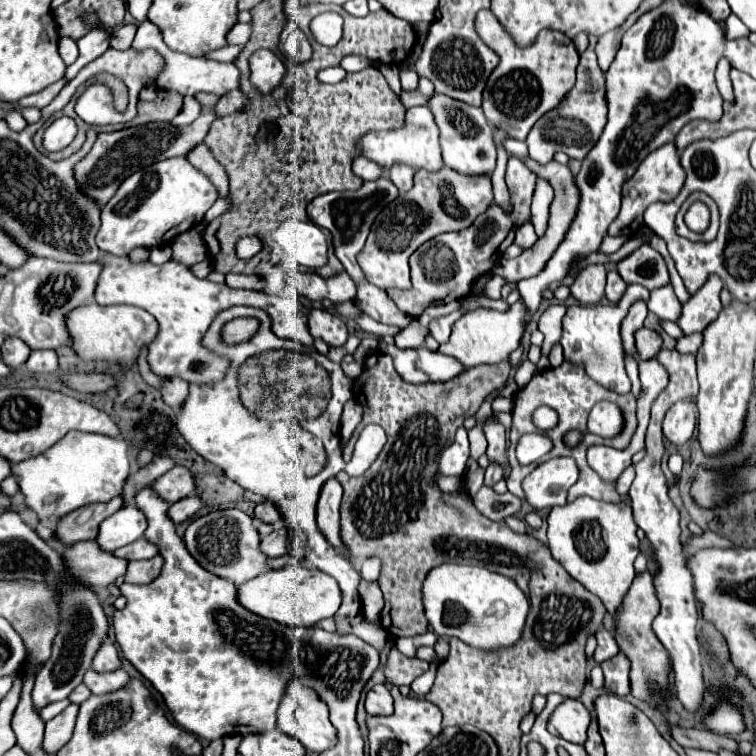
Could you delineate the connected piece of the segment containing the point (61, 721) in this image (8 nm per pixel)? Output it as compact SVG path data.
M70 704L64 712L46 722L46 732L42 742L42 748L46 752L58 752L72 738L76 716L78 716L78 706Z

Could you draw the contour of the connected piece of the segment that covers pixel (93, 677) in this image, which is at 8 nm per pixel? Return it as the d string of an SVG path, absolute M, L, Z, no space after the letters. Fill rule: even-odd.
M122 668L114 672L106 672L106 674L88 670L84 676L84 684L92 690L92 694L110 694L110 692L122 690L128 682L130 682L130 676Z

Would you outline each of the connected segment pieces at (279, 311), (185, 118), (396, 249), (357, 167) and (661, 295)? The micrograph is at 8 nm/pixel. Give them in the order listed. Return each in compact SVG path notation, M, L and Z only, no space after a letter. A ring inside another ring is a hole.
M112 254L102 256L104 270L100 274L98 286L96 286L96 302L98 304L122 304L128 300L128 304L140 306L148 310L158 326L160 332L156 334L154 342L150 344L148 352L148 364L156 366L156 372L172 372L186 382L216 382L222 380L228 370L228 360L208 352L202 346L202 336L206 334L212 318L230 308L230 306L254 306L262 308L272 318L272 332L280 338L300 340L306 346L312 346L312 336L306 326L308 308L298 302L298 298L278 298L268 296L264 292L254 290L234 290L226 284L210 282L208 278L200 280L192 274L192 270L176 260L168 260L162 266L154 266L150 262L132 264L126 256L118 258Z
M185 96L182 110L172 122L176 122L176 126L186 126L192 124L200 114L202 114L202 104L193 96Z
M442 168L440 172L418 170L412 190L400 194L374 220L366 246L358 254L358 264L364 272L364 278L380 290L400 288L400 284L412 284L408 266L410 254L442 232L468 228L476 220L476 216L486 212L490 204L490 176L464 176L450 168Z
M360 156L354 158L354 162L352 162L352 172L354 172L358 178L362 178L362 180L376 180L376 178L382 176L382 168L380 168L378 164L374 164L374 162L366 160L366 158L360 158Z
M664 286L664 288L658 288L658 290L652 290L652 292L650 292L648 310L654 312L660 320L678 322L682 304L678 302L672 286Z

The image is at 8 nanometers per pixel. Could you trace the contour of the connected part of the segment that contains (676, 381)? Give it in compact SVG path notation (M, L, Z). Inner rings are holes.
M662 348L656 358L668 370L670 382L652 404L652 418L650 418L646 434L662 434L664 414L674 406L674 402L694 400L698 390L694 354L680 354L678 350Z

